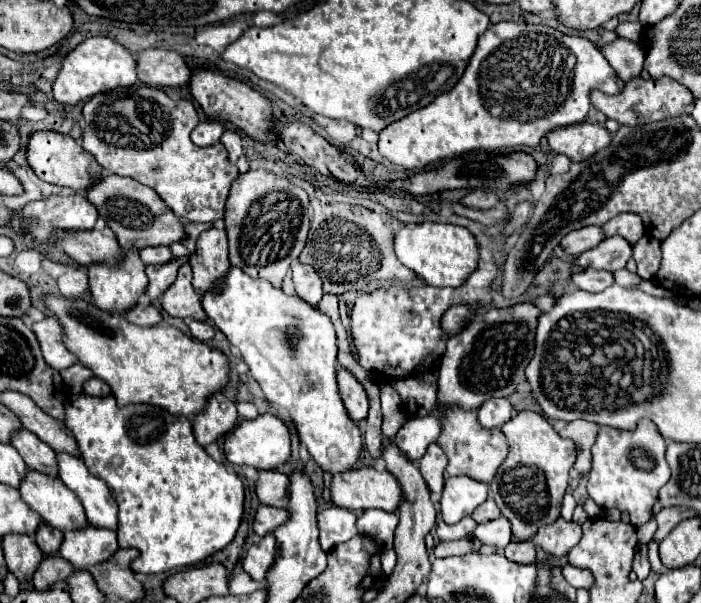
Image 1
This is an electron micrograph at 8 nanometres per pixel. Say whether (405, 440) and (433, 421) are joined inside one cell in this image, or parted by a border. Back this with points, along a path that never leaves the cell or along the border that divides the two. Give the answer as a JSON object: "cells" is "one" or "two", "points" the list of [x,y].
{"cells":"one","points":[[420,436]]}

